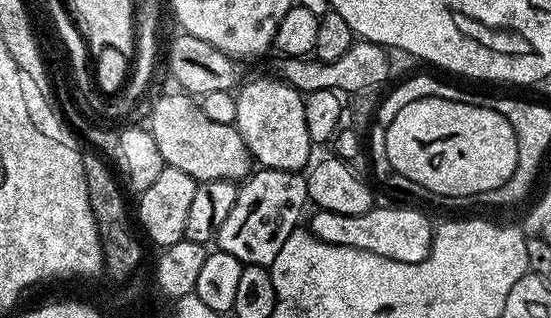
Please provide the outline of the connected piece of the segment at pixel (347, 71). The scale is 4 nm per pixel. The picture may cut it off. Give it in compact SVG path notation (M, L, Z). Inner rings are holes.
M353 40L352 46L340 59L318 61L308 57L280 57L277 60L275 76L287 85L292 85L307 95L323 89L334 89L341 94L360 93L363 89L372 89L388 77L388 57L385 46L375 45L372 41Z

